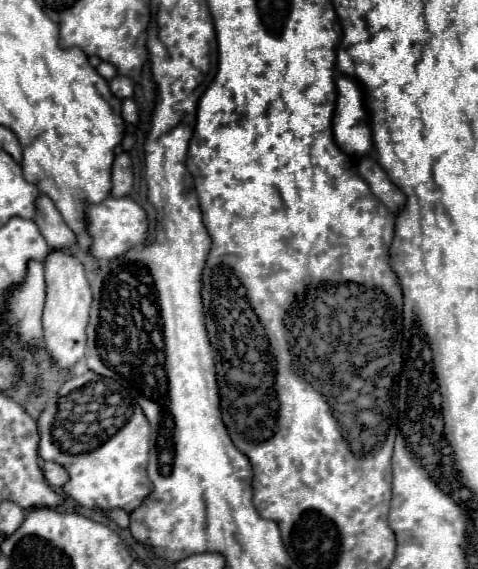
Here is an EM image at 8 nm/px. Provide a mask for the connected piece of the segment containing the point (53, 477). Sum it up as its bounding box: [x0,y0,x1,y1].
[43,462,69,488]

